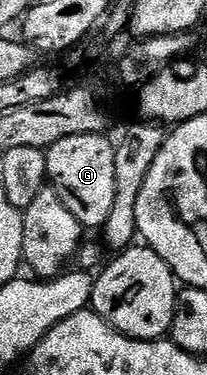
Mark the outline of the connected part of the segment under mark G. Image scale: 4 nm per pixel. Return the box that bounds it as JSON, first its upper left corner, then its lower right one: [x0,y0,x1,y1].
[45,133,116,230]

